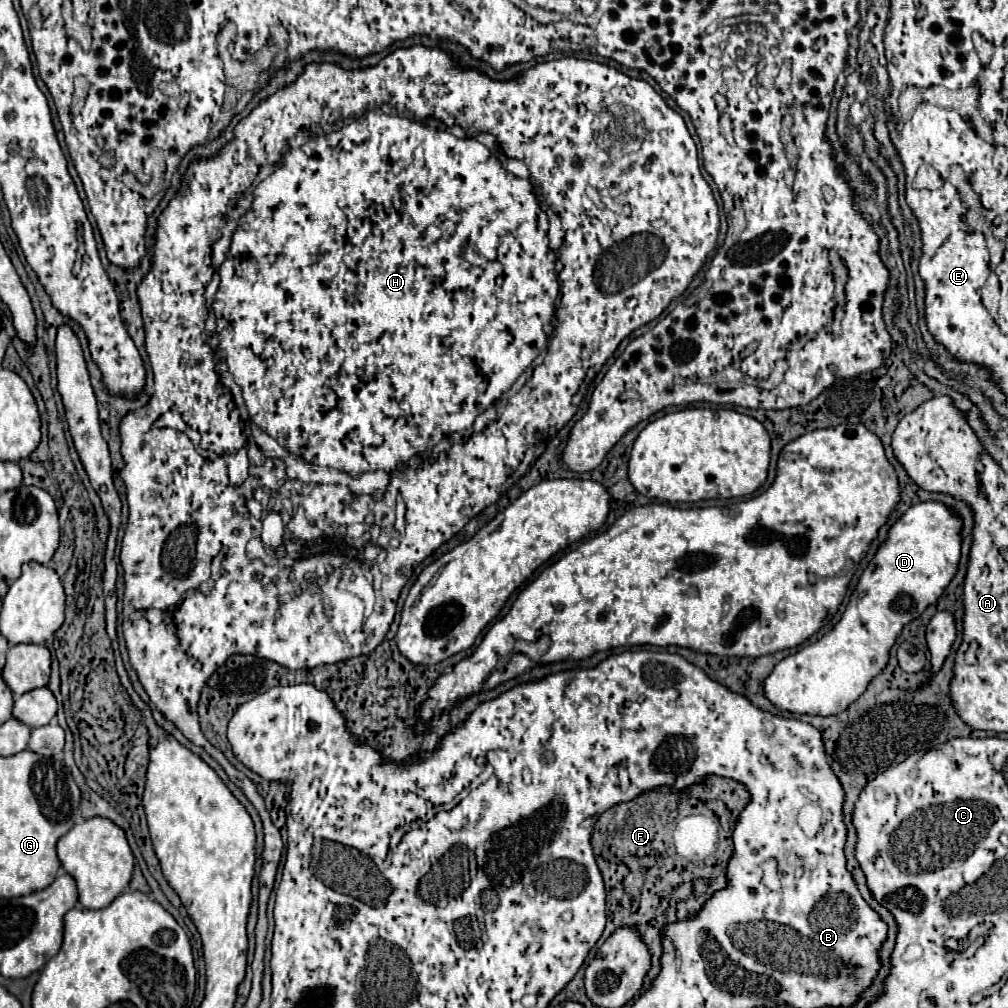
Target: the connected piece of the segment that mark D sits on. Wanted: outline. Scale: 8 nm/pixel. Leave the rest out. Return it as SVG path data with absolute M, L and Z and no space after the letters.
M940 502L910 506L890 526L886 540L862 572L840 622L814 644L780 660L764 678L764 696L776 708L794 714L844 712L886 666L888 650L904 624L934 604L952 580L960 560L960 526L960 518Z

